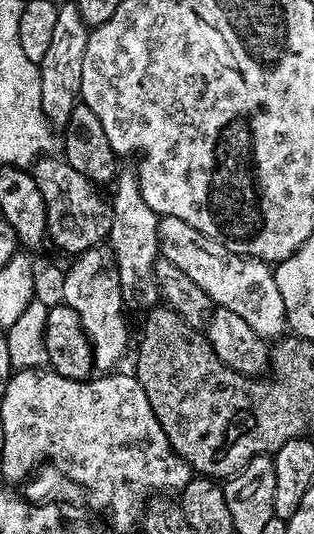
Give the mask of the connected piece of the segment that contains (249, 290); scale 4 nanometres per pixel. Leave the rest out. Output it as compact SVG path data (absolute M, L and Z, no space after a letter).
M162 216L157 221L157 247L160 255L175 262L175 266L179 266L199 290L209 295L216 307L239 314L239 318L243 318L243 322L247 322L262 340L272 341L286 331L283 294L279 294L279 286L275 286L273 268L265 261L235 254L227 250L227 246L207 238L207 234L199 234L195 226L187 226L187 222L170 216Z

